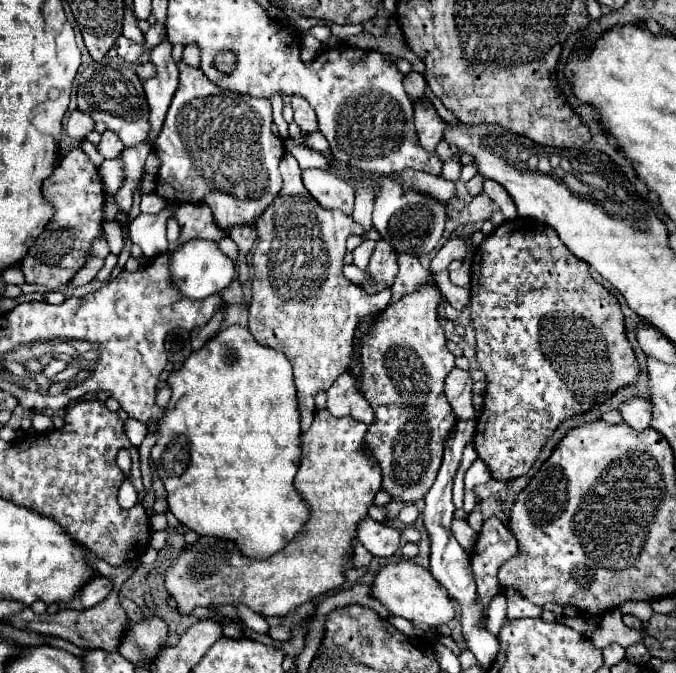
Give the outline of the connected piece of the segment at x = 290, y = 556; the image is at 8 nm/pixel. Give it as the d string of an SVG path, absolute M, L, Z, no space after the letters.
M327 409L315 413L313 425L301 435L301 461L295 477L295 489L301 499L311 507L309 521L303 529L273 557L255 559L243 555L235 541L221 537L199 537L193 545L185 545L179 555L173 559L165 573L165 587L169 595L177 601L177 611L181 615L191 615L197 607L215 607L215 605L247 605L251 611L265 617L283 617L305 601L313 601L333 589L343 585L341 571L345 569L345 555L349 553L351 537L355 535L359 519L367 515L367 509L373 503L375 493L381 489L381 469L375 463L375 457L367 453L363 445L363 435L367 425L355 421L353 417L333 417Z

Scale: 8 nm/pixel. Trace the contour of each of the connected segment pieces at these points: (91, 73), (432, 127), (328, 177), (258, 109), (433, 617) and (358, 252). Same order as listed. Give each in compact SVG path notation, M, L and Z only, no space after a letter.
M95 65L87 67L79 75L77 89L77 107L83 113L89 113L91 119L103 121L109 131L117 133L125 147L137 145L147 137L147 99L143 93L143 85L133 69L113 69L111 65Z
M419 101L419 105L415 105L415 129L419 135L419 143L429 153L433 153L435 147L439 145L439 141L443 137L443 125L445 125L445 121L437 115L435 107L423 105L423 101Z
M305 169L303 185L325 209L339 209L345 215L353 213L353 189L347 181L339 181L339 177L329 171Z
M181 61L179 89L155 141L155 155L161 159L155 195L167 205L173 203L173 195L175 203L207 205L225 235L237 225L253 225L281 189L279 161L285 149L283 141L273 137L271 123L267 99L227 93L211 85L201 69L191 69Z
M403 559L399 563L383 565L371 583L371 597L387 607L389 613L403 617L411 623L425 623L429 627L439 627L455 617L455 609L451 605L451 597L447 597L447 589L443 589L427 569L419 567L411 559Z
M367 239L365 243L361 243L361 245L353 251L353 255L355 255L355 265L357 265L359 269L363 269L363 271L367 269L373 249L375 249L375 241L369 241L369 239Z

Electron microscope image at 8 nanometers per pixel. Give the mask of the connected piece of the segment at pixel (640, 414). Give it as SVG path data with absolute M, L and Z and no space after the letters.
M627 397L619 405L619 413L623 415L623 421L635 431L643 431L649 427L651 421L651 403L643 397Z

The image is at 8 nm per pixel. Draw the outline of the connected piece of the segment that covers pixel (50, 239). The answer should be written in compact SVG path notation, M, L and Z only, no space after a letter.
M71 149L43 183L43 197L53 205L55 215L47 223L45 233L35 239L25 259L19 263L19 269L25 273L25 283L45 285L47 289L55 291L73 279L73 275L87 261L91 241L101 233L103 195L101 177L95 165L81 149Z

